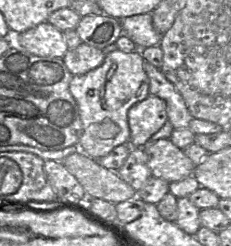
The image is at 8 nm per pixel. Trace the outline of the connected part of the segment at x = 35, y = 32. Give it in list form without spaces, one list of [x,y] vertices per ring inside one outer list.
[[[48,22],[19,34],[18,44],[40,57],[63,58],[68,51],[63,32]]]

